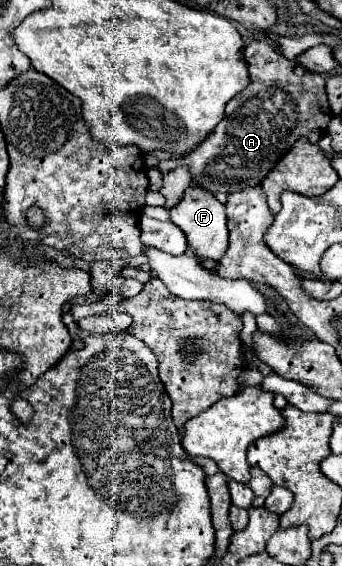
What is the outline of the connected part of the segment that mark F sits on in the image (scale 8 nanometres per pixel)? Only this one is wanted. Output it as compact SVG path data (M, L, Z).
M188 187L184 191L182 201L178 207L170 209L170 221L176 223L188 241L188 247L194 251L194 255L202 259L212 259L218 261L228 249L228 229L226 229L226 209L224 205L210 195L208 191L198 191L198 187Z

